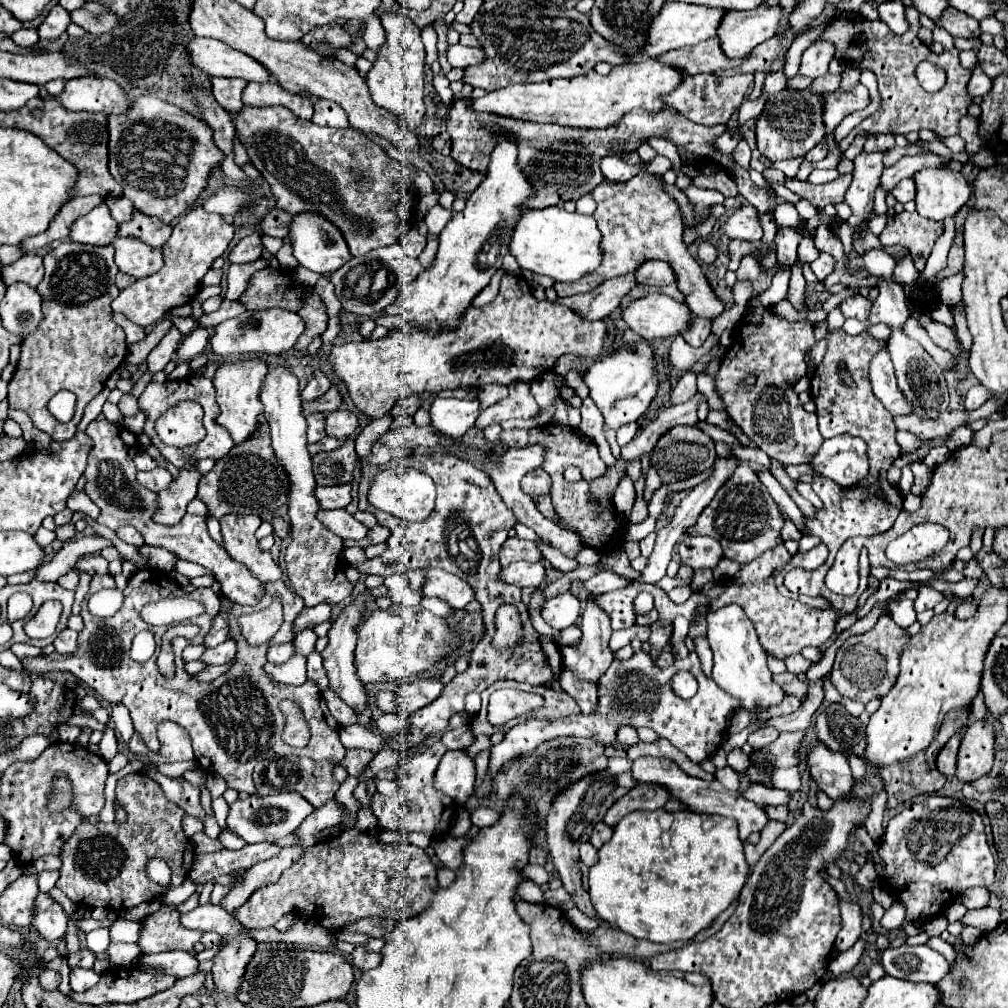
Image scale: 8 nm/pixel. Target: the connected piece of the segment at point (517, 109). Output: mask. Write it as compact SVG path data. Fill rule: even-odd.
M639 58L635 62L615 66L607 76L589 70L587 74L549 80L539 84L513 84L495 92L487 92L483 98L471 100L471 106L481 112L493 112L517 120L527 122L549 122L561 126L577 126L577 128L609 128L617 124L627 112L641 108L651 114L659 114L669 106L663 102L663 94L673 92L685 74L677 70L677 66L669 66L659 62L657 58Z

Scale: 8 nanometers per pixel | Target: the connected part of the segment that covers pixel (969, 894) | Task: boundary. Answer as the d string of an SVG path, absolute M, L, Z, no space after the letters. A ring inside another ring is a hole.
M969 888L961 894L961 902L967 908L979 908L989 902L989 890L987 888Z

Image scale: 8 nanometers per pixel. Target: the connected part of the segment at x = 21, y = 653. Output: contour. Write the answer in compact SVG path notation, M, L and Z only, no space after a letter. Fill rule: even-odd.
M16 643L12 645L10 650L17 656L19 660L23 660L23 658L39 656L41 654L42 649L39 647L31 646L26 643Z

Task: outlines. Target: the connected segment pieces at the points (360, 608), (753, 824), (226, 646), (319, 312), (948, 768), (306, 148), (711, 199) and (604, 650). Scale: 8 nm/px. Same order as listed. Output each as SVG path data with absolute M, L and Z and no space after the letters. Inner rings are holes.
M379 586L379 588L371 588L371 590L365 588L363 592L359 592L357 598L349 606L345 606L341 610L341 614L333 620L333 626L327 634L329 636L329 646L321 654L325 658L325 670L327 670L327 678L331 682L331 690L359 716L367 710L369 694L367 694L365 686L361 684L361 680L357 678L357 672L355 672L355 666L353 666L353 650L355 650L355 642L357 642L357 628L365 620L365 614L369 612L371 602L375 602L377 598L383 598L383 596L389 596L387 586Z
M641 756L641 758L637 758L633 762L631 772L633 772L633 776L637 776L637 782L647 782L647 784L653 784L655 782L655 784L665 786L671 792L673 798L685 802L689 806L689 810L693 810L693 812L719 814L719 816L731 816L731 818L735 818L737 824L739 824L739 838L741 840L747 840L747 836L751 832L761 832L767 826L767 822L769 822L767 812L761 806L757 806L755 802L745 800L743 796L739 796L737 792L727 790L719 782L705 782L701 778L693 778L693 776L685 774L673 760Z
M229 638L229 640L225 640L223 644L209 648L209 650L201 656L201 660L207 662L207 664L225 664L225 662L229 662L229 660L235 658L236 652L237 642Z
M307 296L305 306L299 314L305 320L305 332L297 340L295 350L303 352L313 342L313 338L321 336L327 330L327 312L325 312L325 304L321 302L319 296Z
M955 734L955 736L945 744L945 748L939 752L939 756L937 756L937 768L939 768L945 776L953 776L953 774L955 774L959 744L961 744L961 734Z
M245 106L241 114L231 116L231 120L241 136L241 142L247 148L251 164L269 182L271 192L277 200L277 208L293 216L303 212L317 212L319 216L327 218L339 228L353 256L363 256L375 248L395 244L401 234L415 226L419 196L415 194L413 178L417 172L405 166L401 168L401 164L389 158L379 144L375 144L363 134L357 134L357 130L321 128L309 120L297 118L291 110L285 110L283 106L267 106L267 108Z
M691 186L691 188L683 190L683 192L685 192L685 194L689 196L689 200L695 204L697 220L699 220L699 216L703 216L703 214L707 212L709 206L713 206L713 204L721 204L721 202L725 200L725 196L723 196L721 192L717 192L717 190L703 190L703 188L695 188L695 186Z
M589 596L587 600L587 608L581 616L581 630L583 630L583 638L579 640L579 644L575 644L573 648L561 648L561 656L563 656L563 662L565 666L581 680L587 680L587 682L593 682L597 684L599 678L607 672L607 668L611 666L613 658L615 658L615 652L609 648L609 640L611 640L611 634L613 634L613 628L611 628L611 618L609 614L595 602L595 596Z

